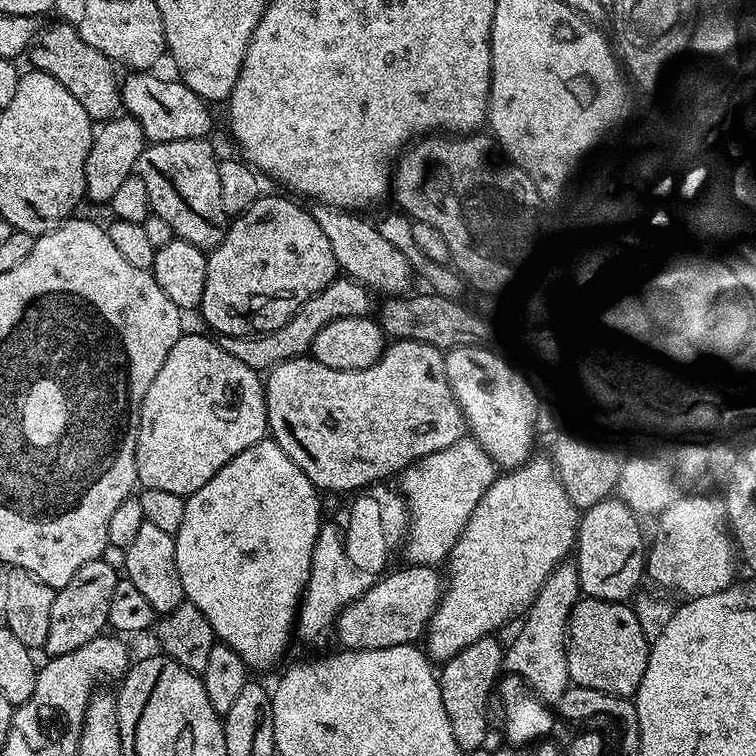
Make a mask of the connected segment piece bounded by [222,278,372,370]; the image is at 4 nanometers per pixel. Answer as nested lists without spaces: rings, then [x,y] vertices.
[[[337,278],[331,280],[322,290],[318,290],[318,294],[309,298],[278,330],[251,336],[225,336],[222,343],[225,350],[234,354],[234,358],[238,358],[238,362],[246,362],[246,366],[257,370],[267,370],[295,356],[305,355],[311,349],[314,334],[318,334],[318,330],[322,330],[322,326],[326,326],[338,318],[368,316],[370,312],[368,307],[372,304],[372,300],[368,296],[372,297],[369,289],[359,281],[351,278]]]

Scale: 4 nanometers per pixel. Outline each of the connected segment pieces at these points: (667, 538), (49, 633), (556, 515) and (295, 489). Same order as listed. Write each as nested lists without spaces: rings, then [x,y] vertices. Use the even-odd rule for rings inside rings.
[[[681,498],[670,505],[666,511],[658,517],[660,525],[656,528],[656,541],[651,541],[646,552],[646,576],[653,580],[664,592],[677,592],[680,598],[695,598],[697,596],[718,595],[732,587],[736,576],[736,564],[738,568],[738,556],[734,551],[734,541],[727,531],[718,532],[718,526],[722,523],[721,517],[695,504],[689,498]]]
[[[102,559],[86,562],[76,571],[76,579],[65,588],[57,591],[54,606],[50,610],[50,630],[46,630],[46,642],[43,651],[49,657],[70,654],[78,646],[86,646],[94,637],[108,628],[110,598],[114,595],[114,586],[118,579],[118,570]]]
[[[533,455],[522,467],[497,475],[486,494],[482,494],[482,502],[474,506],[474,514],[470,514],[458,542],[454,542],[448,555],[446,587],[432,621],[428,623],[427,655],[436,662],[446,661],[483,636],[496,634],[503,624],[510,623],[515,616],[523,617],[548,576],[569,559],[576,547],[577,531],[578,510],[557,479],[556,468],[547,455]]]
[[[265,438],[259,440],[254,446],[242,450],[242,454],[230,458],[230,462],[226,462],[226,466],[222,466],[222,470],[218,470],[218,474],[214,474],[214,478],[210,478],[210,482],[206,482],[206,486],[199,488],[193,496],[187,497],[184,501],[182,522],[175,535],[176,569],[182,582],[184,599],[187,603],[198,606],[198,610],[206,616],[206,622],[214,630],[217,641],[230,646],[230,650],[234,650],[249,669],[268,668],[271,664],[278,663],[280,655],[288,648],[288,639],[294,636],[298,609],[304,595],[304,587],[308,585],[308,575],[312,569],[312,548],[316,544],[322,527],[319,495],[321,496],[321,493],[316,485],[310,482],[310,478],[306,478],[306,474],[302,474],[302,470],[282,450],[282,446],[278,446],[271,438]]]

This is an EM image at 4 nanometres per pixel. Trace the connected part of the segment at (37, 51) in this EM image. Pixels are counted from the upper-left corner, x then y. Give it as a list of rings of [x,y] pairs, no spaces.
[[[71,23],[52,24],[45,32],[43,29],[32,41],[26,56],[32,59],[31,67],[35,71],[50,74],[50,78],[58,78],[58,82],[62,82],[62,86],[66,86],[66,90],[78,98],[82,110],[86,110],[93,122],[110,120],[121,111],[121,81],[118,76],[116,80],[117,69],[112,60],[106,58],[106,54],[98,54],[94,46],[82,42],[78,30]]]

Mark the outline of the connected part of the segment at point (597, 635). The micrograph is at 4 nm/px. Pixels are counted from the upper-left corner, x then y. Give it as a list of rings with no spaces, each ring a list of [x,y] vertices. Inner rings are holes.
[[[581,598],[568,616],[568,679],[578,688],[635,697],[642,674],[646,674],[649,647],[635,607],[624,602],[612,604],[609,600]]]

